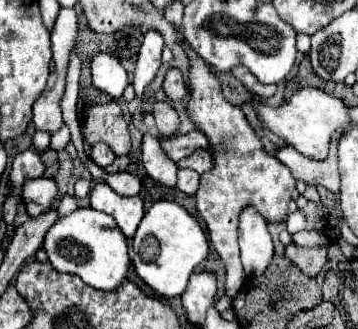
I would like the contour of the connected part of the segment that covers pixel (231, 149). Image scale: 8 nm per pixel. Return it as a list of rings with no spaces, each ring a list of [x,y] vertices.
[[[184,40],[180,44],[190,60],[188,116],[196,122],[196,128],[208,136],[210,154],[214,158],[214,170],[208,170],[200,176],[196,206],[202,220],[206,222],[212,246],[224,260],[226,296],[234,300],[246,280],[238,252],[238,218],[242,206],[252,204],[266,218],[266,222],[284,222],[290,194],[296,188],[296,180],[280,160],[276,160],[272,154],[264,150],[258,134],[250,128],[240,106],[234,106],[224,98],[220,80],[214,72],[210,72],[208,64],[202,62],[202,58],[198,58],[198,54],[190,50],[190,46]]]

